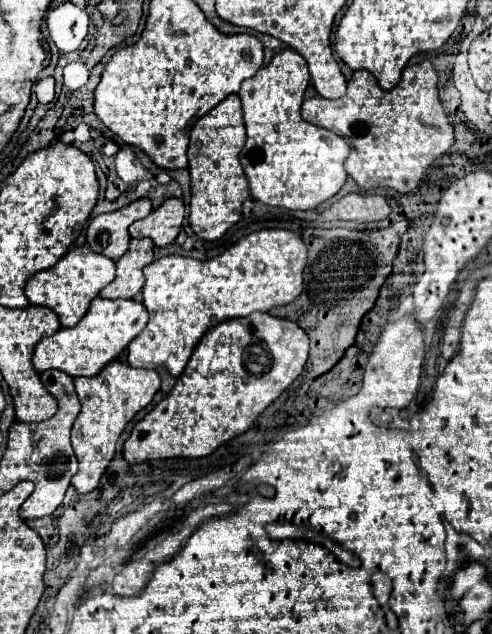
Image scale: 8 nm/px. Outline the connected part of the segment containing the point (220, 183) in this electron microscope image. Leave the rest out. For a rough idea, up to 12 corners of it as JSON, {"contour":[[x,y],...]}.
{"contour":[[239,95],[189,137],[189,223],[217,241],[241,217]]}

